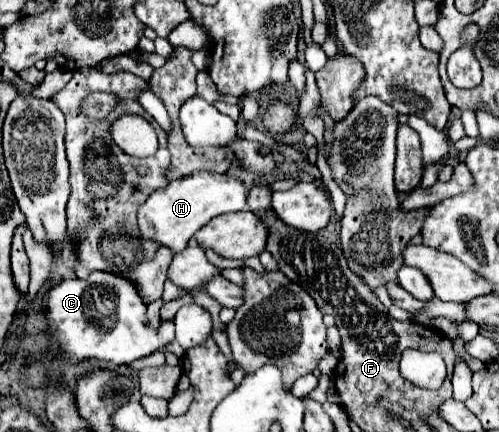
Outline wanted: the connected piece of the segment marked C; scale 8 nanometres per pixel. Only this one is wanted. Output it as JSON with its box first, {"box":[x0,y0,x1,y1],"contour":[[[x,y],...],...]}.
{"box":[42,272,174,364],"contour":[[[106,272],[90,274],[88,280],[74,278],[60,282],[48,290],[48,300],[42,310],[48,318],[52,338],[58,344],[58,354],[72,364],[82,364],[86,358],[130,364],[174,340],[174,322],[162,322],[158,330],[148,330],[146,304],[132,282]]]}

